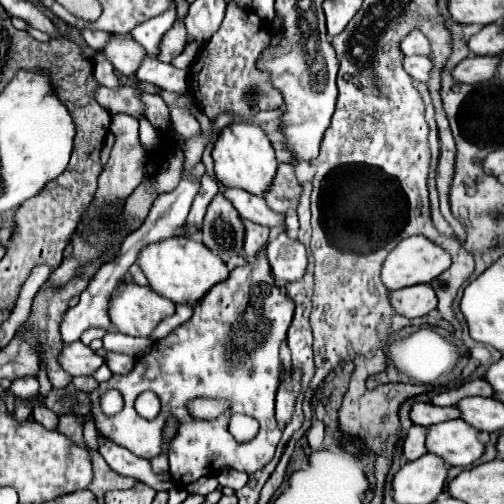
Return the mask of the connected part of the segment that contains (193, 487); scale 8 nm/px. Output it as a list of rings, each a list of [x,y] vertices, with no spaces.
[[[206,476],[206,478],[200,478],[200,480],[192,482],[192,484],[188,484],[186,490],[188,490],[190,494],[202,494],[202,496],[206,496],[206,494],[214,492],[216,486],[218,486],[218,480],[216,480],[214,476]]]

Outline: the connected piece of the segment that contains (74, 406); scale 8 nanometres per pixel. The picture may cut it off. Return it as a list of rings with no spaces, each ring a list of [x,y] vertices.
[[[54,390],[46,396],[46,406],[52,408],[56,414],[76,412],[80,418],[90,414],[90,398],[86,392],[68,392],[68,390]]]

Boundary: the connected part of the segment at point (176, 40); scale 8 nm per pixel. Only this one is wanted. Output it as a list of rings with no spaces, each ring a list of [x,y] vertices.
[[[176,20],[174,26],[162,38],[158,60],[160,62],[170,62],[174,56],[178,56],[186,46],[186,38],[188,38],[188,34],[186,34],[186,28],[184,28],[184,22]]]

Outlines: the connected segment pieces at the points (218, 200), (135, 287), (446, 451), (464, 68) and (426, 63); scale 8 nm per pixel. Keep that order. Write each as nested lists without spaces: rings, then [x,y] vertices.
[[[222,188],[208,206],[200,236],[214,254],[220,254],[224,258],[232,256],[234,250],[236,254],[242,250],[244,228],[240,214],[236,214],[236,208],[222,196]]]
[[[120,282],[110,298],[108,314],[118,332],[128,336],[148,336],[162,318],[174,314],[174,302],[156,294],[150,286]]]
[[[458,418],[430,426],[426,450],[444,458],[448,466],[470,466],[482,456],[484,444],[478,440],[478,430]]]
[[[468,56],[454,66],[452,78],[460,84],[476,84],[490,80],[496,74],[498,56]]]
[[[404,56],[404,70],[414,80],[426,82],[428,74],[430,74],[430,68],[432,68],[432,62],[430,62],[428,56]]]

